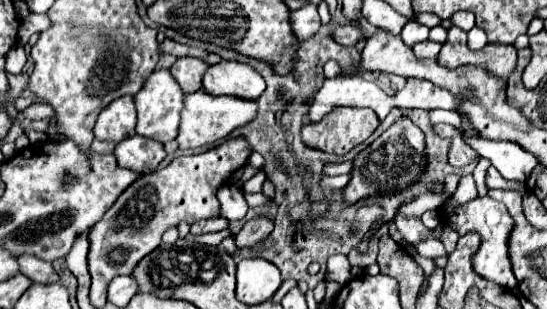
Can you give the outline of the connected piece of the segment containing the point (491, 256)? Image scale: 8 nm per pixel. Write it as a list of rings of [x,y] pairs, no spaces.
[[[482,196],[482,198],[466,202],[466,204],[454,206],[450,216],[442,216],[442,222],[446,226],[450,226],[452,230],[456,230],[460,236],[476,230],[482,236],[482,244],[480,244],[480,250],[472,257],[474,270],[482,278],[492,280],[492,282],[496,282],[504,288],[510,288],[510,290],[516,288],[516,278],[514,278],[512,262],[510,262],[510,256],[508,256],[508,238],[510,238],[510,232],[514,228],[514,220],[508,214],[508,210],[504,208],[504,204],[498,204],[490,196]]]

